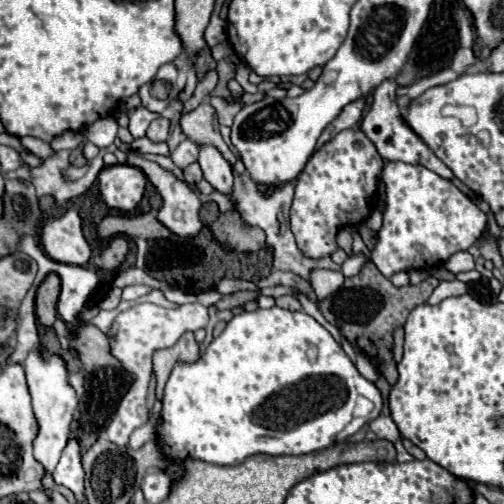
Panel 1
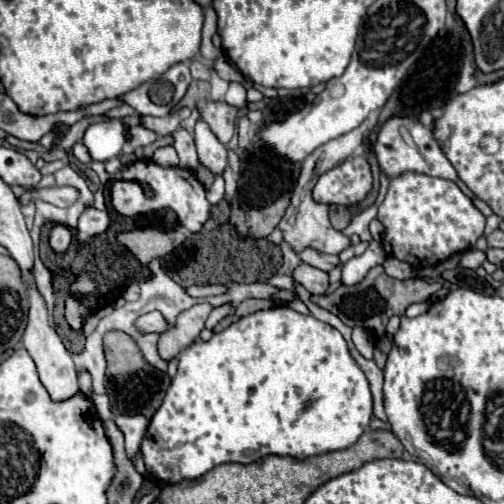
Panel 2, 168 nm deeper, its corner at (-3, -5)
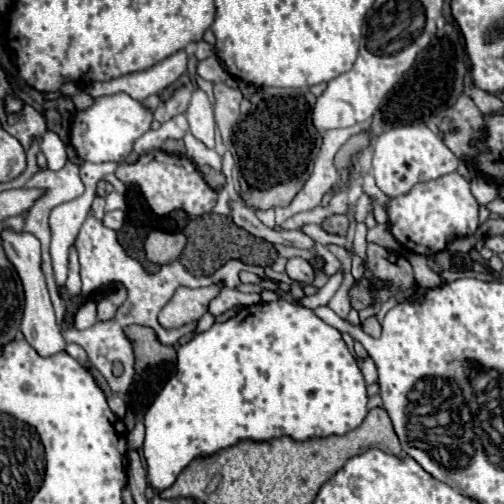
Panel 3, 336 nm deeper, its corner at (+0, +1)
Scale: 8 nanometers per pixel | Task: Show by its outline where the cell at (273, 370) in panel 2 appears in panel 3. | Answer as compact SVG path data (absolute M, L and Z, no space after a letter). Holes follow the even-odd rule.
M276 300L276 302L258 302L254 306L246 306L242 308L234 318L222 322L222 324L214 324L208 332L196 334L190 342L186 342L184 346L178 346L178 370L176 376L172 376L168 380L168 384L162 388L162 392L158 394L158 398L154 400L154 404L148 408L146 416L144 416L144 426L146 426L146 438L144 438L144 458L146 458L146 472L148 472L148 484L154 490L164 490L168 488L176 476L194 460L194 458L208 458L214 456L216 452L230 448L242 440L252 440L252 442L268 442L272 438L282 438L282 436L290 436L292 440L304 442L310 438L328 438L330 434L346 434L354 428L358 428L362 424L362 420L368 414L368 394L366 394L366 382L364 376L356 364L356 358L352 356L352 352L348 350L346 342L342 340L342 334L332 328L330 324L326 324L324 320L320 320L310 308L302 308L296 306L288 300Z

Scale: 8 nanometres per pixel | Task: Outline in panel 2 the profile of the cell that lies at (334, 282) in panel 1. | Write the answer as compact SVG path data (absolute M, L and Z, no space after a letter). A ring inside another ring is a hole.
M301 264L293 270L293 278L295 282L299 282L303 288L307 288L311 294L315 296L321 296L325 294L327 286L329 286L329 276L327 272L319 270L319 268L313 268L309 264Z

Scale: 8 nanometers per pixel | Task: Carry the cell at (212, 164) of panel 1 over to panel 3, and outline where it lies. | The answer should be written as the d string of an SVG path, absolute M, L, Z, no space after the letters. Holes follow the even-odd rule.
M194 90L190 106L186 110L186 118L190 124L190 132L208 148L216 146L216 124L214 124L214 116L212 116L212 104L206 98L206 94L202 90Z

